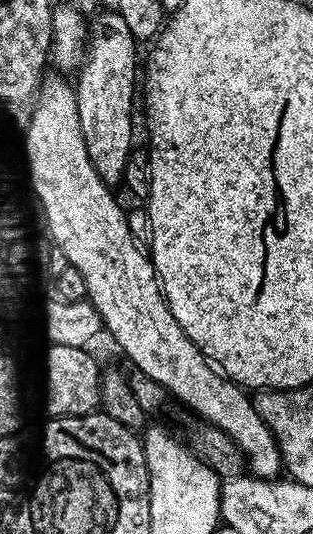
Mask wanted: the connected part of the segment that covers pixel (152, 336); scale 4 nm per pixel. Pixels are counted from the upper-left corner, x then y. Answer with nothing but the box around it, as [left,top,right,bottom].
[22,72,282,479]

